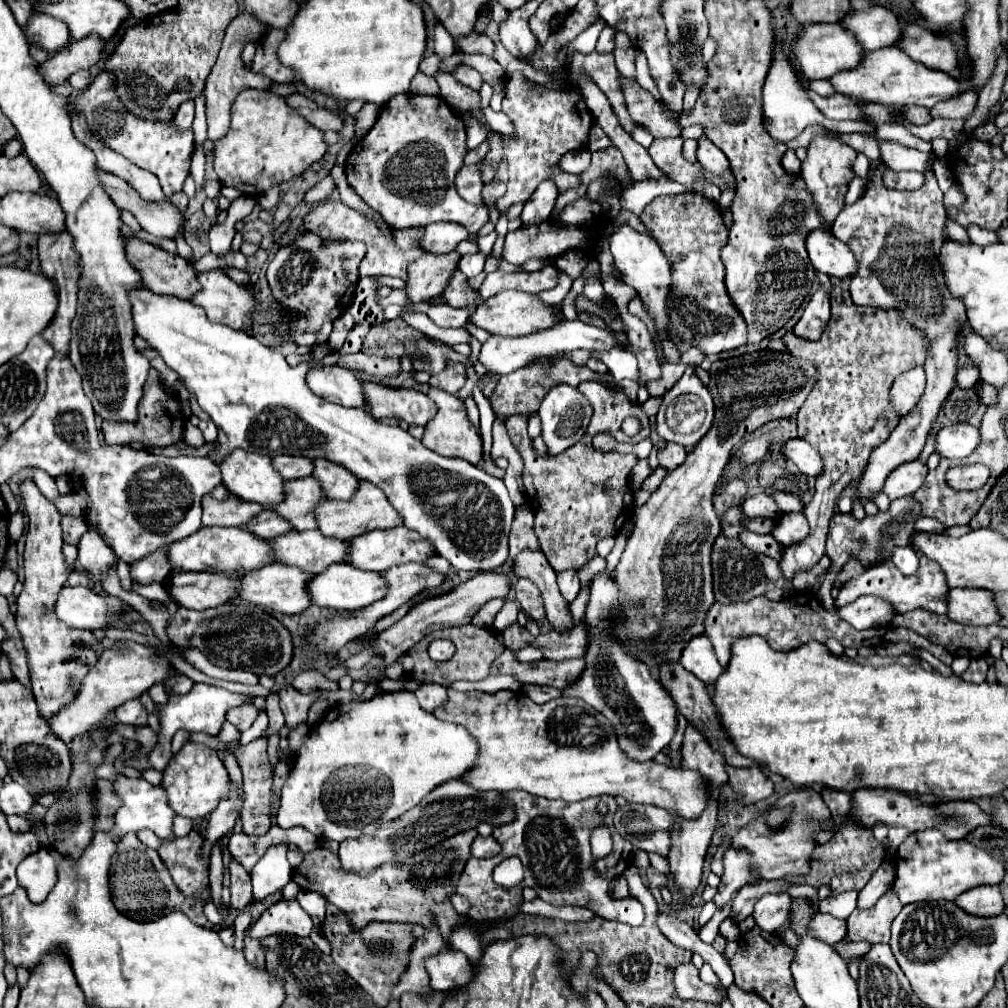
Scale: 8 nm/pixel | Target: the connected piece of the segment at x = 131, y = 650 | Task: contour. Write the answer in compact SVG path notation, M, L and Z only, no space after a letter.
M128 643L120 649L106 647L100 653L96 665L82 679L82 685L76 691L74 699L48 719L48 727L58 739L62 739L66 745L70 745L74 737L82 735L92 725L100 723L108 711L116 709L118 705L126 703L130 699L140 697L142 691L150 689L154 683L164 681L168 677L168 673L170 673L170 667L164 661L160 661L158 657L154 657L152 651L148 651L146 647L142 647L138 643Z

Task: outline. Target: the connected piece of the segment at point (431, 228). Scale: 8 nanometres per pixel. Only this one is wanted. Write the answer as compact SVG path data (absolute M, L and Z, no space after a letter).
M430 223L424 227L424 233L418 241L418 245L426 251L426 253L450 253L456 249L456 245L460 241L468 239L466 231L462 231L462 227L458 225L448 225L448 223Z

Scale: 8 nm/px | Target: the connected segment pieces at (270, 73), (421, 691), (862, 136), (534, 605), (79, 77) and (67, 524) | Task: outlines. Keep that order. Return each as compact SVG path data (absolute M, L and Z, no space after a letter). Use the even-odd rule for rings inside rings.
M272 29L262 37L262 43L258 43L256 47L256 57L250 63L250 71L266 75L274 83L292 83L294 73L290 73L290 69L286 71L286 67L282 67L274 55L278 43L282 41L282 35L282 29Z
M422 683L416 689L416 697L418 697L418 703L424 711L434 713L434 709L442 707L448 701L448 689L438 683Z
M838 133L836 137L842 143L856 149L858 153L864 153L866 157L870 157L872 161L880 159L880 145L872 135L866 135L866 133Z
M518 579L512 585L512 591L514 591L514 597L520 601L522 609L528 613L528 617L538 621L540 615L544 613L544 603L542 603L542 597L538 595L538 589L534 589L534 585L528 579Z
M82 69L82 71L76 71L68 81L70 81L70 85L72 85L76 91L82 91L82 89L86 89L86 87L90 85L92 75L90 75L88 69Z
M62 515L62 531L64 531L64 541L76 545L78 539L88 531L84 517L72 517L72 515Z

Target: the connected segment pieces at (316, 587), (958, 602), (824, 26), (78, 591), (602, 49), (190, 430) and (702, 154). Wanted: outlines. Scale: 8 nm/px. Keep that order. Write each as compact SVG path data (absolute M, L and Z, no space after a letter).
M332 563L330 567L326 567L322 573L314 575L308 581L306 593L308 593L310 601L318 607L326 607L326 609L334 609L334 611L354 611L358 607L366 607L372 601L382 599L382 595L386 595L386 581L378 573L362 571L362 569L350 567L346 563Z
M950 589L948 619L962 625L992 625L1000 621L988 589Z
M814 23L802 27L796 41L792 41L790 57L794 61L794 67L798 73L806 79L830 79L830 75L854 67L858 63L858 55L862 55L862 47L856 43L856 39L838 23Z
M64 587L54 605L58 621L88 631L98 631L106 625L114 625L124 609L126 605L116 597L104 599L90 587Z
M604 27L602 29L602 33L600 33L600 37L598 37L598 43L596 43L596 51L598 53L612 53L612 49L614 49L614 29L612 27Z
M186 423L186 439L184 439L188 445L192 445L192 447L200 447L200 445L204 445L204 437L202 437L202 431L196 427L196 425L192 425L192 423Z
M698 139L698 161L706 171L714 175L722 175L724 171L730 169L726 155L718 147L714 147L714 143L710 143L708 139Z

